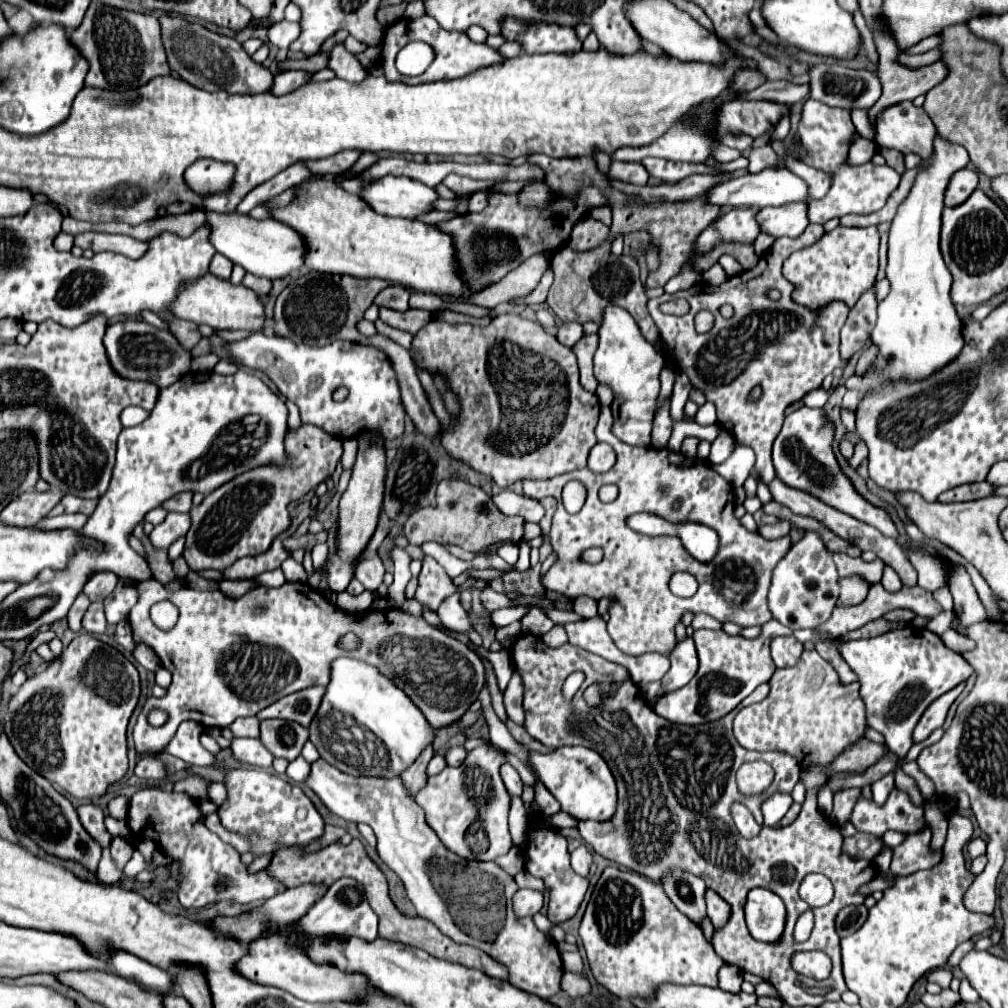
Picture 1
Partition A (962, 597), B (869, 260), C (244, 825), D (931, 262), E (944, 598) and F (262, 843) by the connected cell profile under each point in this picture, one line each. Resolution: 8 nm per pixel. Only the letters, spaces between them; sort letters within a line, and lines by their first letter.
A
B
C F
D
E

